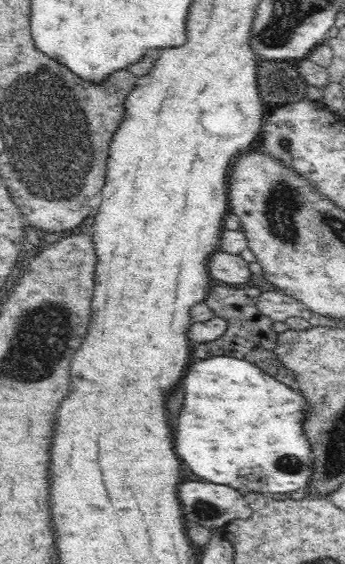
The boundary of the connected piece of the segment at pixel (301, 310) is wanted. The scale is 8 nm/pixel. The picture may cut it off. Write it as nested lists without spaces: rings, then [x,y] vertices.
[[[282,291],[260,293],[254,304],[260,314],[270,318],[273,322],[285,322],[290,317],[308,320],[313,315],[302,302]]]

